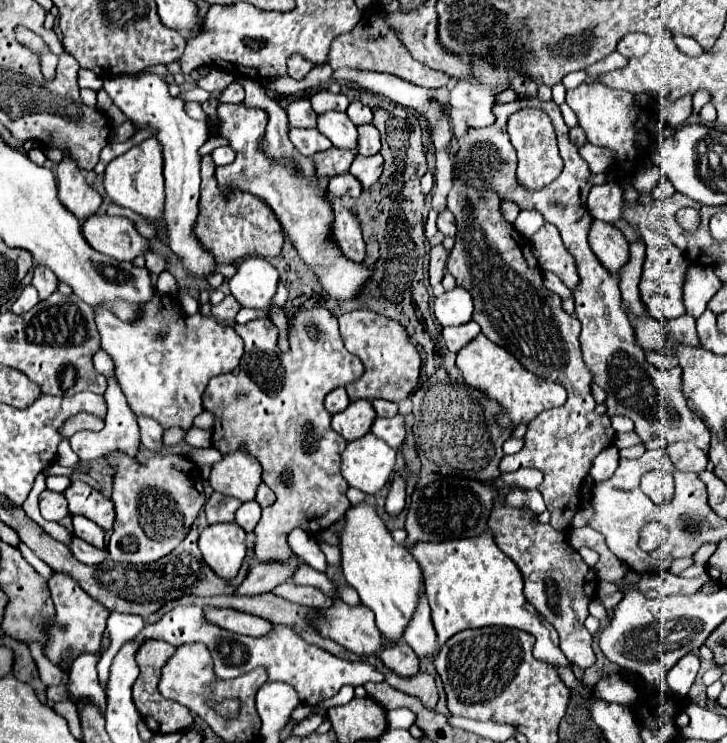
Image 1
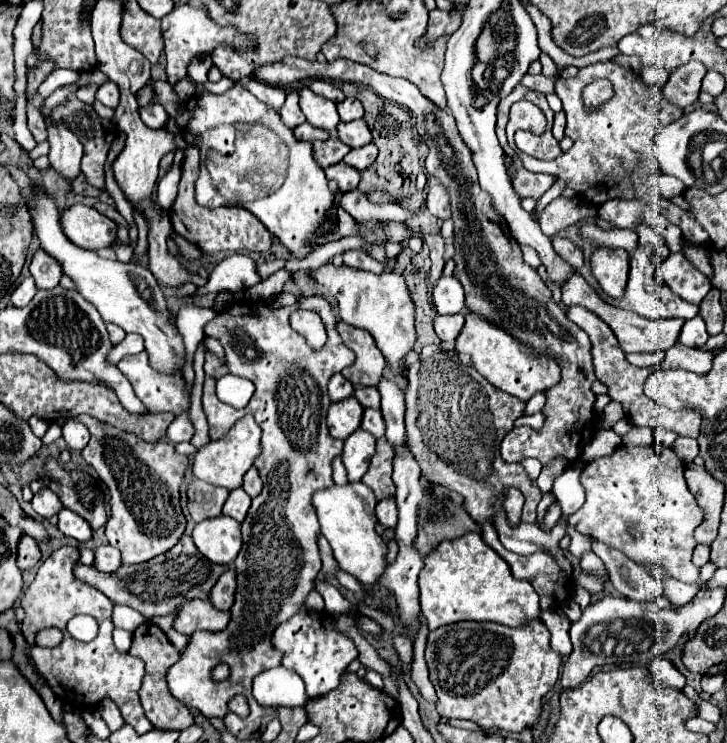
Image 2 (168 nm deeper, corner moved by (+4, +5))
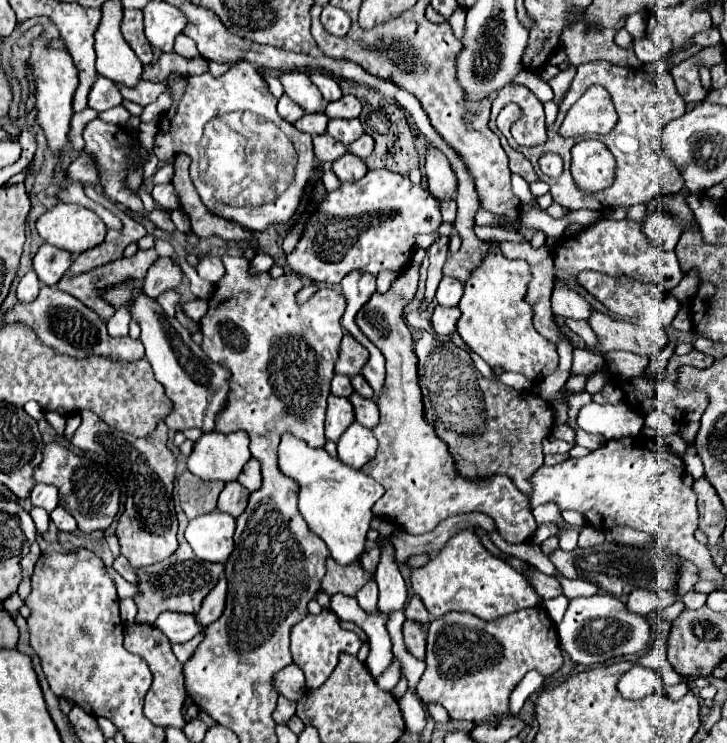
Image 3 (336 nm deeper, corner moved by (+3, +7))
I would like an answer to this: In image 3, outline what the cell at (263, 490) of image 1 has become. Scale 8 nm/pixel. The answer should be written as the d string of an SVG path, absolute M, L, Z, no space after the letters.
M250 458L250 460L246 462L246 466L242 468L242 472L240 472L240 476L238 476L238 482L240 482L244 488L248 488L250 492L256 492L256 490L260 488L262 476L260 476L260 464L258 464L256 458Z

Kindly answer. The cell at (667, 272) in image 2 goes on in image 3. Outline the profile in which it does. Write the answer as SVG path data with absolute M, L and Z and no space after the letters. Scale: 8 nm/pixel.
M598 220L588 226L588 232L580 232L580 236L564 238L554 250L554 268L566 274L576 276L582 270L598 270L610 276L630 276L638 282L652 282L660 290L670 292L684 278L676 252L660 252L646 242L642 234L642 226L634 220Z

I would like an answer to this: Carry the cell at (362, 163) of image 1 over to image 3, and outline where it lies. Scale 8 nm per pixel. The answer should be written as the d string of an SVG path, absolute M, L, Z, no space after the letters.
M370 134L360 136L360 140L356 140L356 142L352 142L348 146L348 152L354 154L354 156L358 156L358 158L362 158L362 160L366 160L372 154L372 150L374 150L374 140L372 140Z

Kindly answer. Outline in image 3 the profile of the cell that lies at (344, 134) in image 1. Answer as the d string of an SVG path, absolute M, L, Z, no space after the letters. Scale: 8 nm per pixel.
M290 72L282 74L280 82L284 86L284 92L298 104L306 114L318 114L324 112L326 102L320 94L320 90L310 82L308 74L304 72Z

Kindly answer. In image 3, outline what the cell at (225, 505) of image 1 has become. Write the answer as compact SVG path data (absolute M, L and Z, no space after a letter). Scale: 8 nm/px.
M188 470L182 476L178 476L180 504L188 520L216 510L216 502L222 488L224 488L224 482L206 482L190 474Z

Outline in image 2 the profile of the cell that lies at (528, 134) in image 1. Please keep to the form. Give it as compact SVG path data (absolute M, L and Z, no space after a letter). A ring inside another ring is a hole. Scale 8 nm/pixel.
M597 62L585 68L579 68L575 78L559 78L555 84L555 92L561 98L565 108L565 114L567 114L565 136L573 140L573 146L565 152L565 156L559 156L555 160L536 159L520 151L515 146L515 132L529 130L533 134L543 134L545 116L535 104L529 101L515 102L510 108L506 136L509 146L523 160L525 168L531 172L551 174L557 180L565 180L567 188L575 190L579 198L587 200L593 206L601 206L611 198L621 198L621 200L641 200L643 196L647 198L653 192L653 188L647 186L643 178L659 168L653 156L653 136L661 126L681 118L683 110L671 106L661 96L661 88L643 84L639 74L635 74L633 70L621 68L615 62ZM599 78L607 78L609 82L613 82L613 86L617 88L615 96L597 110L587 112L583 110L581 92L589 82Z

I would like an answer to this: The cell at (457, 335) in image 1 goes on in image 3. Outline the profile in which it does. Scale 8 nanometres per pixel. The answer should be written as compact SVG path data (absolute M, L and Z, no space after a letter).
M436 306L432 314L432 326L438 334L454 334L456 332L456 322L460 318L458 308L444 308Z

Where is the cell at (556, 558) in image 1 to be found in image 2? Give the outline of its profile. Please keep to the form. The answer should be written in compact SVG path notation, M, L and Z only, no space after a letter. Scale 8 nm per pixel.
M425 346L419 360L409 366L407 378L407 440L425 478L465 496L467 512L483 526L483 542L509 564L515 578L527 580L535 588L543 610L561 604L569 596L567 588L571 588L571 582L569 576L555 564L555 558L547 552L519 556L505 550L499 538L495 538L495 528L491 524L491 514L501 510L505 488L517 486L523 492L525 522L535 522L535 510L543 496L537 482L527 476L521 464L509 464L499 454L501 440L513 428L513 422L523 416L525 404L519 402L519 398L491 386L473 364L463 364L457 352L449 354L439 346Z

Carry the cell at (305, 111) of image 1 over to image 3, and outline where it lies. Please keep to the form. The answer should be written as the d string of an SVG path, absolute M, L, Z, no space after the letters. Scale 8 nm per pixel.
M284 94L284 96L278 100L278 114L280 114L286 122L292 122L292 124L294 124L296 120L300 120L300 118L304 116L304 110Z

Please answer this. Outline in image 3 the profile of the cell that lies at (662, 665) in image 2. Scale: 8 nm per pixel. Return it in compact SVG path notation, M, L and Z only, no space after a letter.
M636 664L628 674L624 674L620 678L618 688L620 688L620 694L624 694L624 698L640 700L640 698L646 698L650 694L662 692L664 684L662 684L662 678L658 672Z

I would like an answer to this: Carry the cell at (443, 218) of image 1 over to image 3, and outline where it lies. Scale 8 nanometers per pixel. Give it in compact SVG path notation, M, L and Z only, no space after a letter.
M428 148L424 170L426 170L428 190L438 202L446 202L456 196L456 184L458 184L456 174L440 150Z

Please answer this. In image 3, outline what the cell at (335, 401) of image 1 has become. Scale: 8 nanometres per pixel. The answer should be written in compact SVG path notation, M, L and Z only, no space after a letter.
M336 374L332 380L332 394L336 396L336 394L352 394L352 392L354 392L354 388L350 384L350 378L344 374Z

